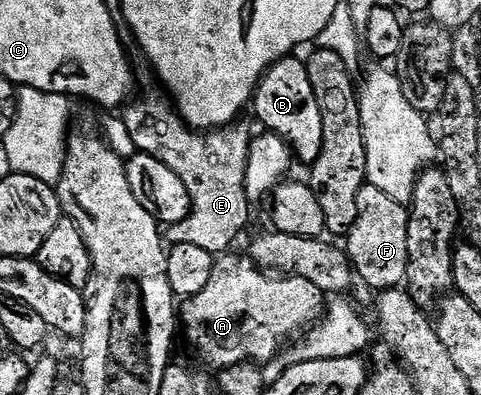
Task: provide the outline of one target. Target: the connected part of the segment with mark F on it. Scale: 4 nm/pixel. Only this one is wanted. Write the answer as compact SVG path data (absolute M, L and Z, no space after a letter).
M365 183L357 191L357 223L353 223L347 233L345 252L356 278L374 291L398 289L406 282L409 267L408 212L408 206L397 203L397 199L389 199L389 195L377 187Z

